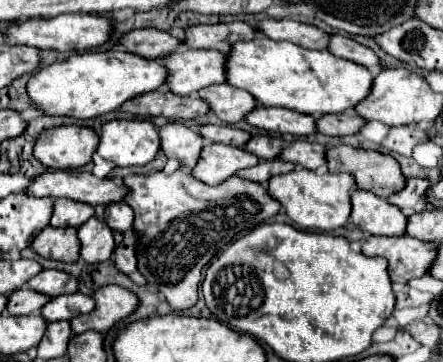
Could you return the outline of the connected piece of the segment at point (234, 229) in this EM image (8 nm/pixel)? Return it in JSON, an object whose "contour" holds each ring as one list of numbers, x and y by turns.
{"contour":[[175,170,171,174,129,174,123,184,127,188,125,202,135,210,137,270,145,276,147,286,159,292,173,310,195,306,201,270,225,244,279,212,279,202,267,194,265,186,239,176,209,186,183,170]]}

